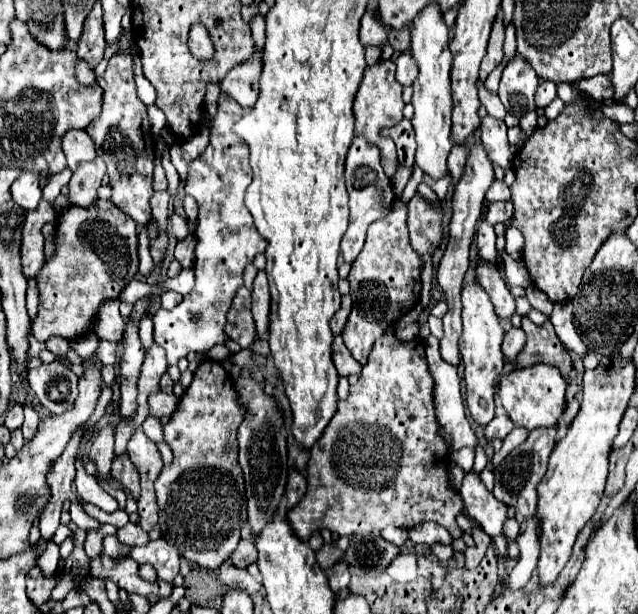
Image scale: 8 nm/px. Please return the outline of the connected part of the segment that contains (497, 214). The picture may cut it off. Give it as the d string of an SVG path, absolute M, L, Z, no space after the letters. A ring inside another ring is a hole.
M491 203L491 205L489 205L487 221L489 221L491 225L503 223L503 221L507 221L507 217L511 217L511 213L513 213L513 205L511 205L511 203Z

